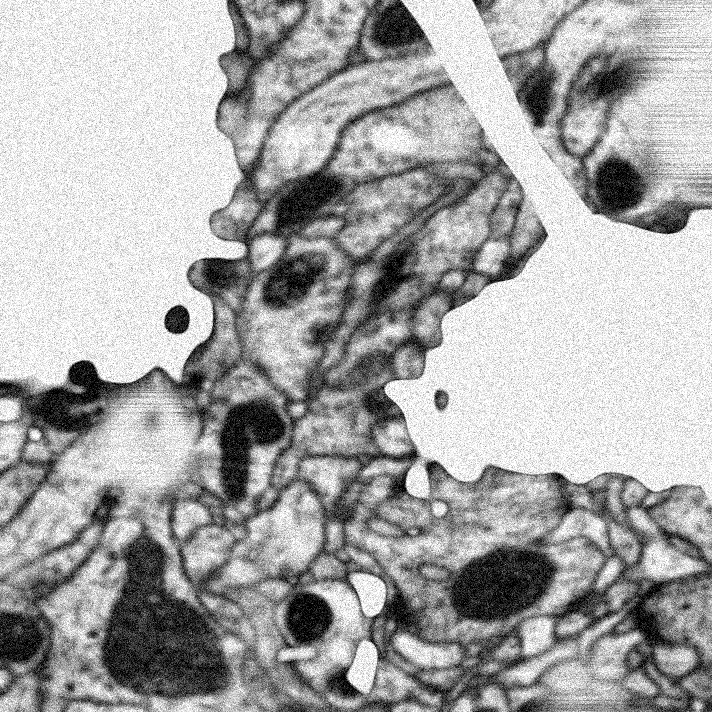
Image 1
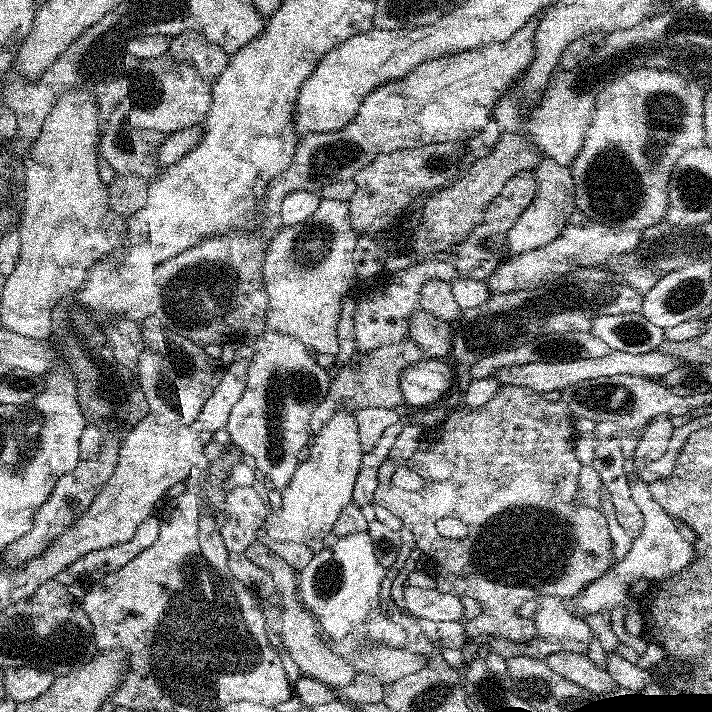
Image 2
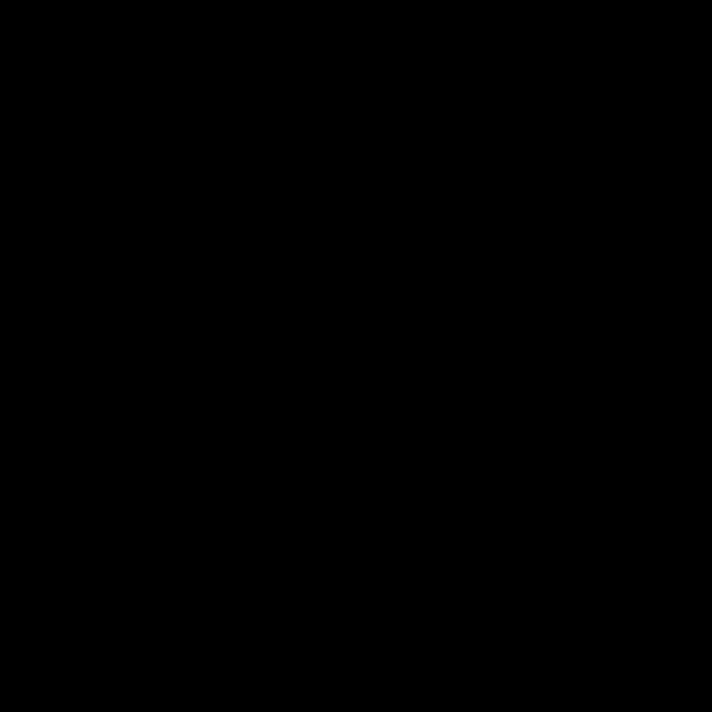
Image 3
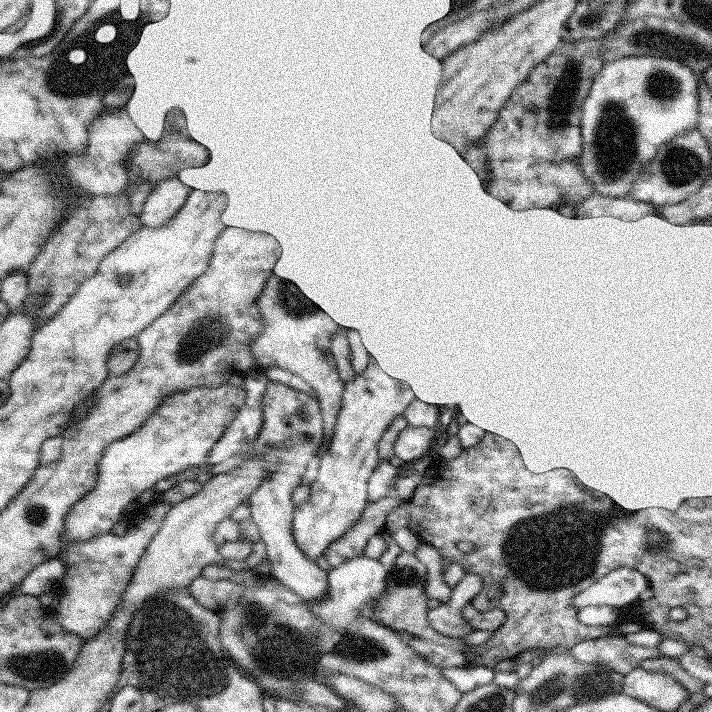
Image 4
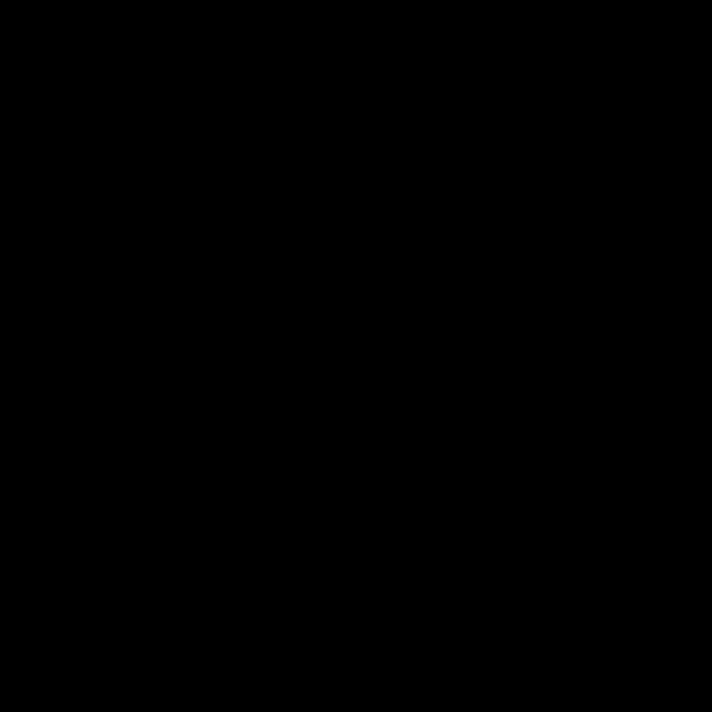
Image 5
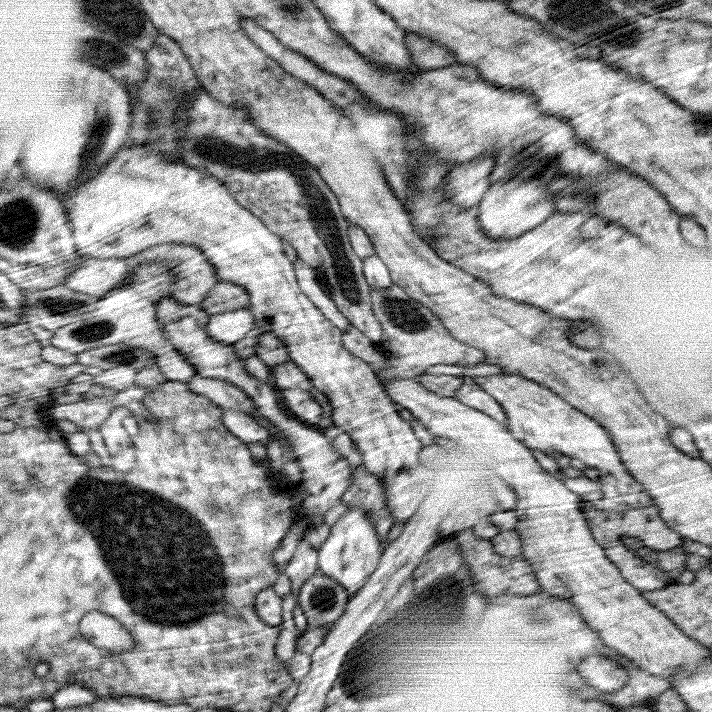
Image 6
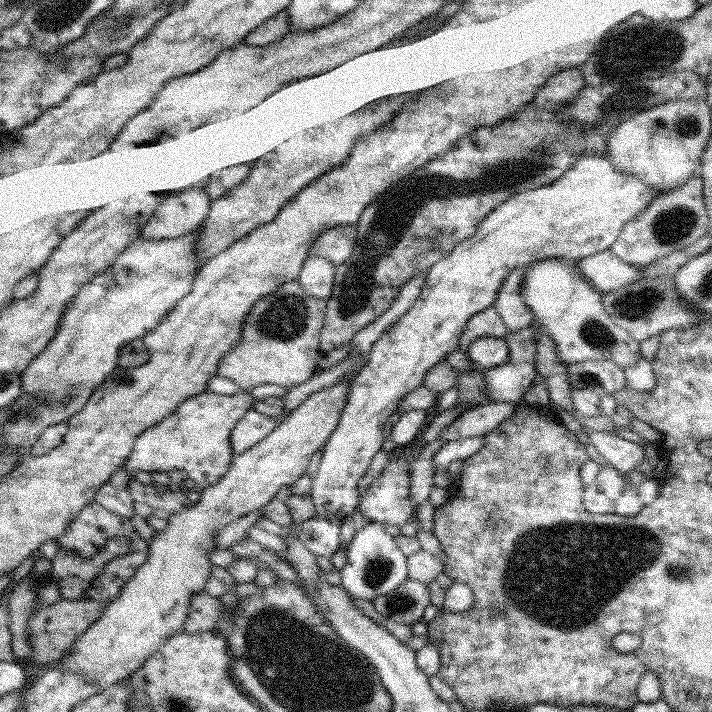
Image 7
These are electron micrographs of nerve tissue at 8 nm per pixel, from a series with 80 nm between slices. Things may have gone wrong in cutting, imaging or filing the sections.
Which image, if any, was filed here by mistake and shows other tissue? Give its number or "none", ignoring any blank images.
none

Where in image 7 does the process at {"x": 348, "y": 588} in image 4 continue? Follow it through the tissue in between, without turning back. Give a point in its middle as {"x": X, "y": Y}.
{"x": 376, "y": 565}

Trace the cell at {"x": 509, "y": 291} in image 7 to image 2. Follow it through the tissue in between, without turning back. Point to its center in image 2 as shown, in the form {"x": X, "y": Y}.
{"x": 545, "y": 220}

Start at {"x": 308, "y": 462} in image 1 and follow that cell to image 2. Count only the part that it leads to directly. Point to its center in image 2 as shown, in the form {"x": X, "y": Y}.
{"x": 371, "y": 424}

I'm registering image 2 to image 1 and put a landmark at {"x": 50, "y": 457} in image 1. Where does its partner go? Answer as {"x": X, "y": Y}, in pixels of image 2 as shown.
{"x": 106, "y": 457}

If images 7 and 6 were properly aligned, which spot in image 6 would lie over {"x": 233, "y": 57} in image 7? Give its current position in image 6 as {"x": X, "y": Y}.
{"x": 459, "y": 76}

